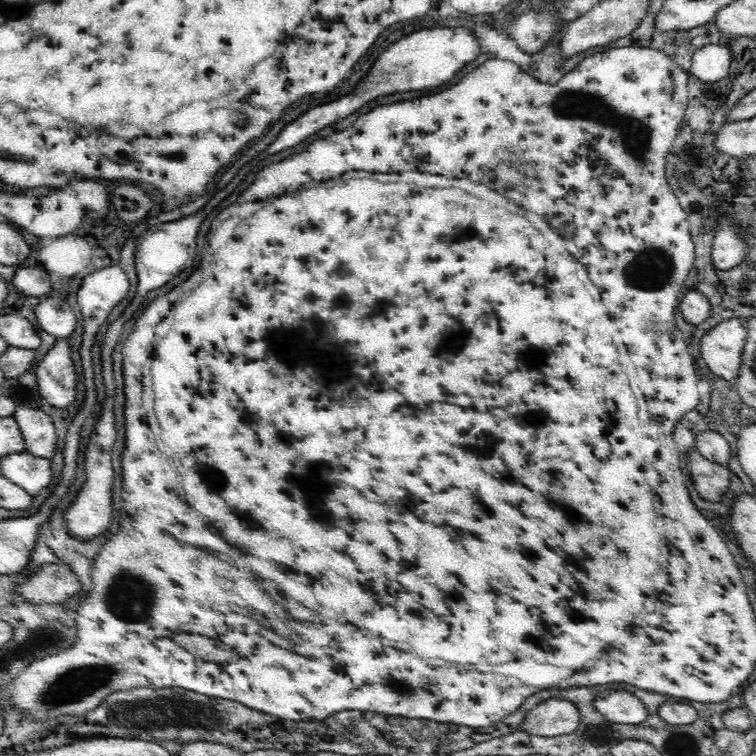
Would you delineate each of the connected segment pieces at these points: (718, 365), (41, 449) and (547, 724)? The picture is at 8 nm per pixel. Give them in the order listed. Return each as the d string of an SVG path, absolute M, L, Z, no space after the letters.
M745 320L722 321L701 338L702 358L708 369L724 381L733 381L739 376L742 346L746 340Z
M20 405L14 406L12 416L22 435L24 450L40 458L52 458L57 437L50 416Z
M548 698L526 715L520 729L540 736L567 735L577 730L580 719L580 711L573 702Z

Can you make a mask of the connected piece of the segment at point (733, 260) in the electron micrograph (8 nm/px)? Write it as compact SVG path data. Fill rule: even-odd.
M728 219L720 221L720 230L715 232L716 238L713 240L712 250L710 250L710 259L716 270L730 270L738 266L748 248L744 246L744 242L738 237L738 227L732 226Z

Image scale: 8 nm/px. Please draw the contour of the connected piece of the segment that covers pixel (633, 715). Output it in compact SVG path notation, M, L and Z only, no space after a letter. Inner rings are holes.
M604 688L597 694L594 706L608 722L616 724L642 724L649 715L645 702L625 689Z

